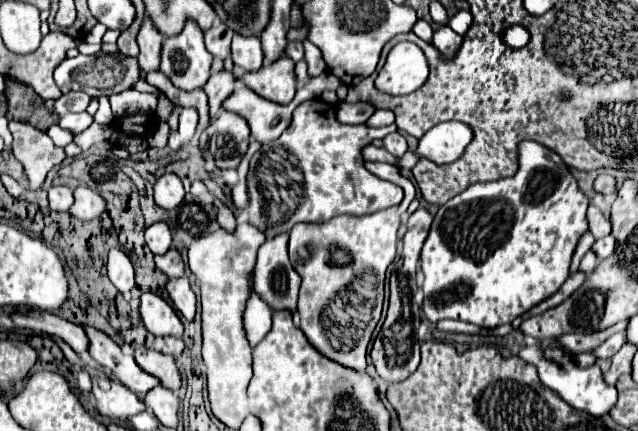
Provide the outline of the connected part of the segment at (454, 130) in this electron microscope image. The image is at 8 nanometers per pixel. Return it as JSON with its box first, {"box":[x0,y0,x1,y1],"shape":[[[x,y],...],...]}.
{"box":[418,122,472,164],"shape":[[[442,122],[428,130],[418,146],[436,164],[458,160],[472,140],[472,130],[462,122]]]}

